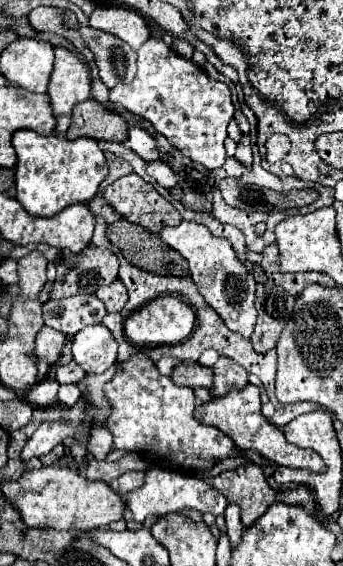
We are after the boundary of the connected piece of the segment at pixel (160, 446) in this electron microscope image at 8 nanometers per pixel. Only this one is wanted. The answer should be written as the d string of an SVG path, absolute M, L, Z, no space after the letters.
M141 351L119 365L115 377L105 383L103 395L111 405L103 427L113 435L113 449L137 451L147 463L183 475L209 471L215 463L237 455L237 447L223 431L195 421L193 389L179 387L171 377L163 377Z

